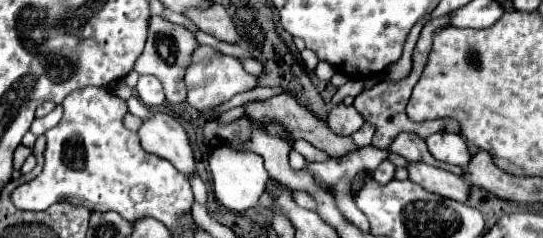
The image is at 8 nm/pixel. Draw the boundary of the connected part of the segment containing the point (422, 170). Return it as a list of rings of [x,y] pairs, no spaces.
[[[408,162],[408,178],[422,186],[428,192],[440,194],[444,198],[452,198],[458,202],[468,200],[468,190],[470,186],[462,176],[456,176],[444,168],[424,164],[424,162]]]

